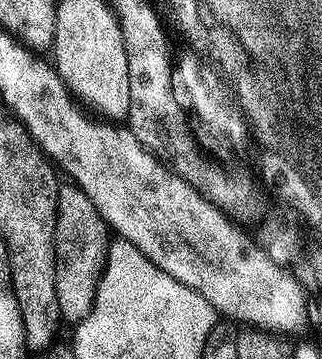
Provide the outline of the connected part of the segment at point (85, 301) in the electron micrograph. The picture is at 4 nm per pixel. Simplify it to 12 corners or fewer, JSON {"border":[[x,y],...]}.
{"border":[[57,184],[55,298],[86,320],[109,232],[91,198]]}

